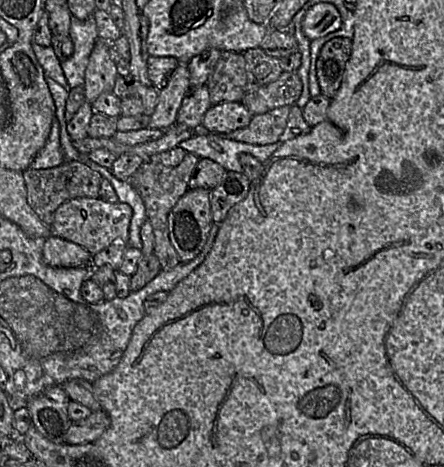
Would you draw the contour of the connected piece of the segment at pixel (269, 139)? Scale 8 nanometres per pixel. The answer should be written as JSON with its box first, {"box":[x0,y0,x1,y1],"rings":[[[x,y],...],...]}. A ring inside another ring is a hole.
{"box":[217,106,290,145],"rings":[[[282,106],[263,114],[253,115],[246,127],[217,135],[227,140],[253,145],[276,143],[287,125],[290,111],[290,106]]]}

